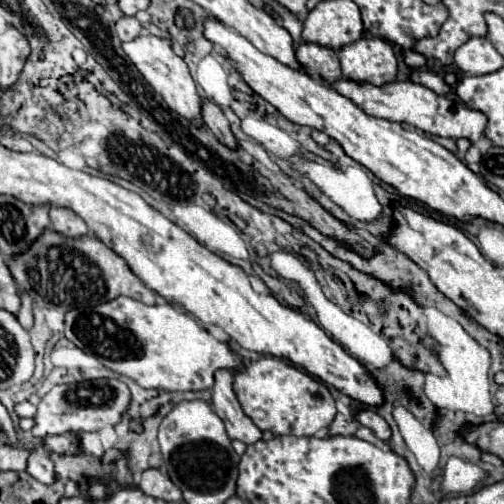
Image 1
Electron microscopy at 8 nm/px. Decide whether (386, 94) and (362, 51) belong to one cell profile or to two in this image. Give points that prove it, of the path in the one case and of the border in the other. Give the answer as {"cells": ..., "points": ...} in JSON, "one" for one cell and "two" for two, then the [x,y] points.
{"cells":"two","points":[[342,78],[352,79],[353,81],[372,83],[373,85],[378,86],[385,85],[385,83],[390,83],[391,81],[396,80]]}

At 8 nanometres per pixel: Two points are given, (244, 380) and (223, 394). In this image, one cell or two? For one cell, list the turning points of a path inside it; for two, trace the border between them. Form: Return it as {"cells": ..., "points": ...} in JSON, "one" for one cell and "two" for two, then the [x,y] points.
{"cells":"two","points":[[235,373],[233,389],[237,394],[237,399],[245,415],[248,415],[253,420],[253,423],[263,432]]}

